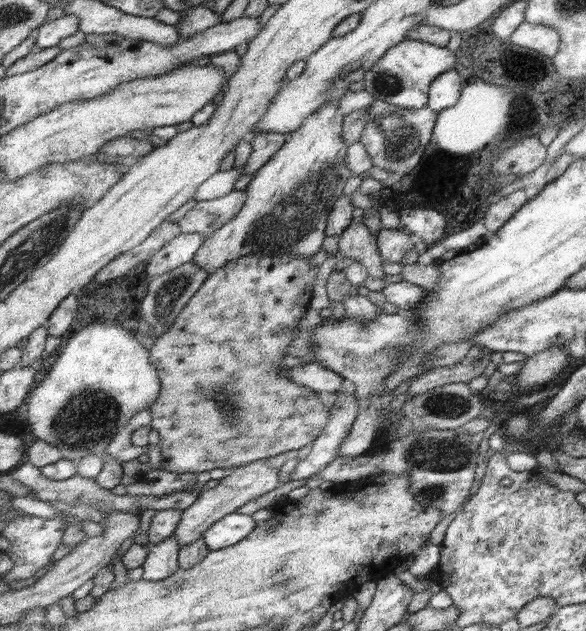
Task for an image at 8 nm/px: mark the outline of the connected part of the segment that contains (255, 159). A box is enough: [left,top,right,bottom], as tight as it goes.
[242,133,287,173]

